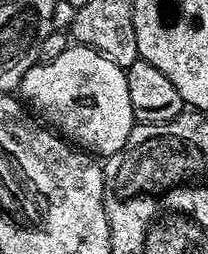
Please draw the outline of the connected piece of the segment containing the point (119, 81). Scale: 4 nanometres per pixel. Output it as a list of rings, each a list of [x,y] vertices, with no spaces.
[[[72,44],[60,54],[53,54],[47,60],[41,60],[29,68],[26,76],[22,76],[18,94],[55,133],[63,136],[71,145],[93,156],[117,154],[126,144],[136,122],[124,72],[125,67],[114,64],[98,51],[91,50],[88,46]]]

